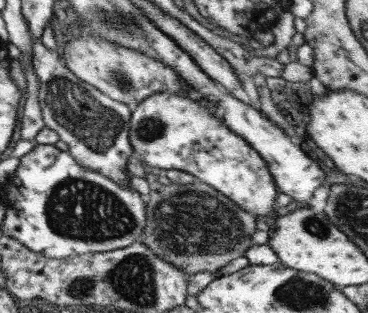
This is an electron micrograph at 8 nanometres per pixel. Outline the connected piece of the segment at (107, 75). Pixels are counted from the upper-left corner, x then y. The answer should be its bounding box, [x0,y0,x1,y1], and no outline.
[64,36,188,111]

